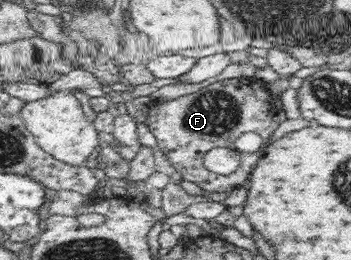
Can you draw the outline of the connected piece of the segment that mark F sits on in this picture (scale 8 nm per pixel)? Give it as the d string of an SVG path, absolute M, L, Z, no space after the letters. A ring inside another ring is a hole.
M255 76L229 79L213 83L195 93L180 96L168 101L151 102L147 111L146 125L155 135L156 141L169 157L175 169L183 179L194 181L209 192L229 192L245 183L253 173L259 160L273 141L273 133L281 127L281 112L277 109L275 95L268 90L268 85ZM217 147L227 147L237 151L240 157L238 168L228 174L212 172L205 166L205 155Z

